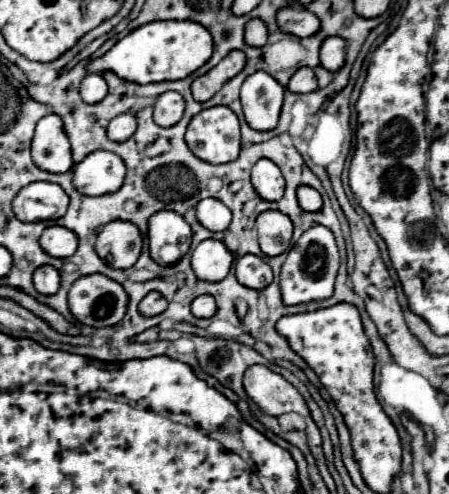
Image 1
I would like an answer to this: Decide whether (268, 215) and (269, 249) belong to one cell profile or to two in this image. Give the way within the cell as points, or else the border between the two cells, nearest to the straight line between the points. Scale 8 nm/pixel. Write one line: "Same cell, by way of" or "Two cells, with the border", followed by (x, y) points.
Same cell, by way of (263, 238)

